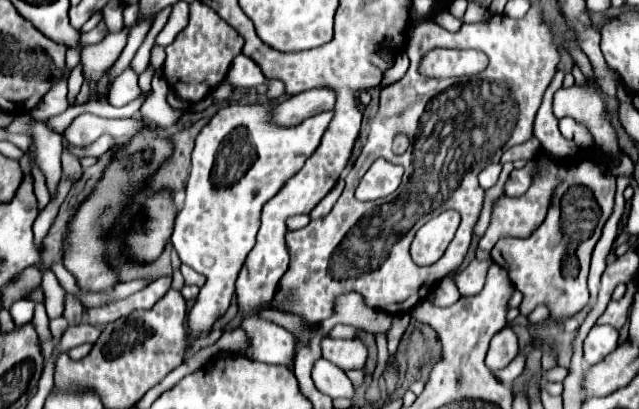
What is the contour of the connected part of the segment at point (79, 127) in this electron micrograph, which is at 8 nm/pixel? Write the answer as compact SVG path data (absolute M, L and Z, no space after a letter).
M81 115L65 129L65 137L75 147L87 147L103 133L113 135L117 129L125 129L125 137L133 137L143 127L145 123L141 119L101 119L93 115Z

